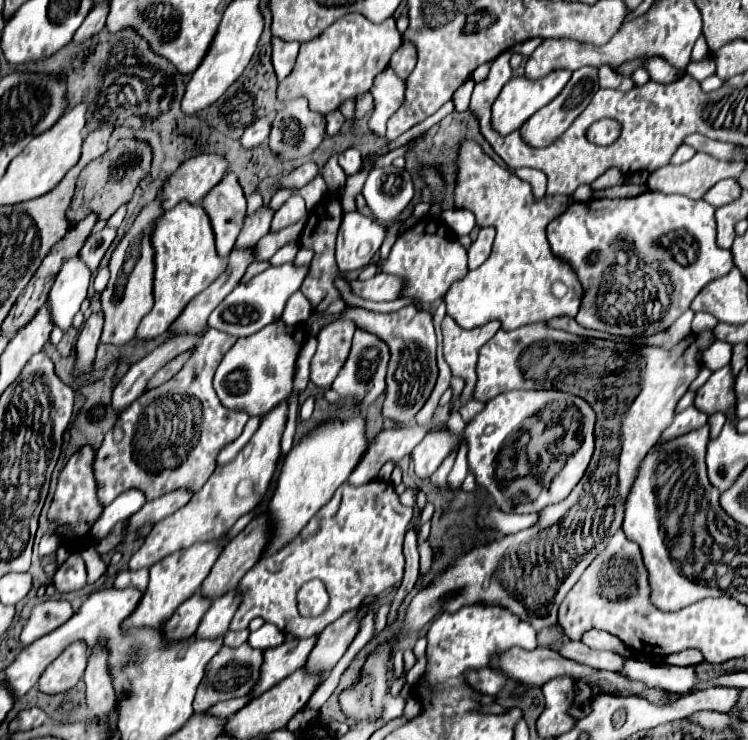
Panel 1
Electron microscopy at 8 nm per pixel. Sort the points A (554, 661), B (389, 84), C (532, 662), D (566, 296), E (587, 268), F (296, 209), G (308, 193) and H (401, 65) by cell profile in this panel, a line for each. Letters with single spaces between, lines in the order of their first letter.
A C
B
D
E
F
G
H

